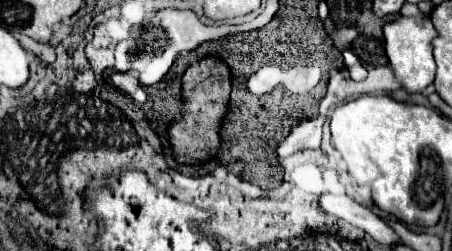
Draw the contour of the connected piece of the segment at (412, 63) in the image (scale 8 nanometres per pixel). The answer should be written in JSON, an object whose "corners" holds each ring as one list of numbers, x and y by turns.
{"corners":[[397,18,395,22,385,24,385,54,389,60,391,70,395,70,395,80,409,92,417,94,423,92,435,78,435,62,433,62,433,46,431,40,435,38,435,28,431,20,425,18]]}

